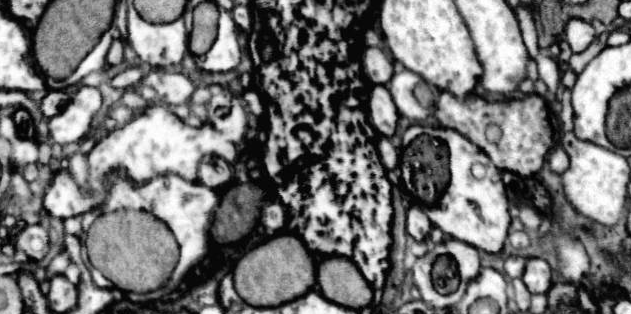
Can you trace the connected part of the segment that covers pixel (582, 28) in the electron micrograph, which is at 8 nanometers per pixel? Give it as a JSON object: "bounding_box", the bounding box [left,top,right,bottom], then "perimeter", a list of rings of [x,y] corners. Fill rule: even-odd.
{"bounding_box":[564,19,596,53],"perimeter":[[[570,19],[566,23],[566,31],[564,31],[564,39],[570,43],[574,53],[584,51],[596,37],[596,31],[592,27],[592,23],[584,21],[584,19]]]}

